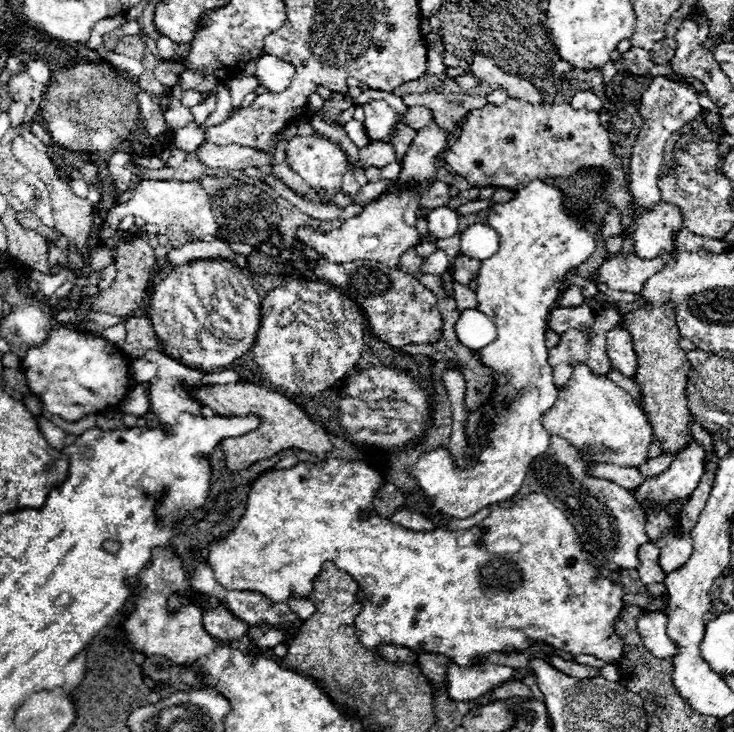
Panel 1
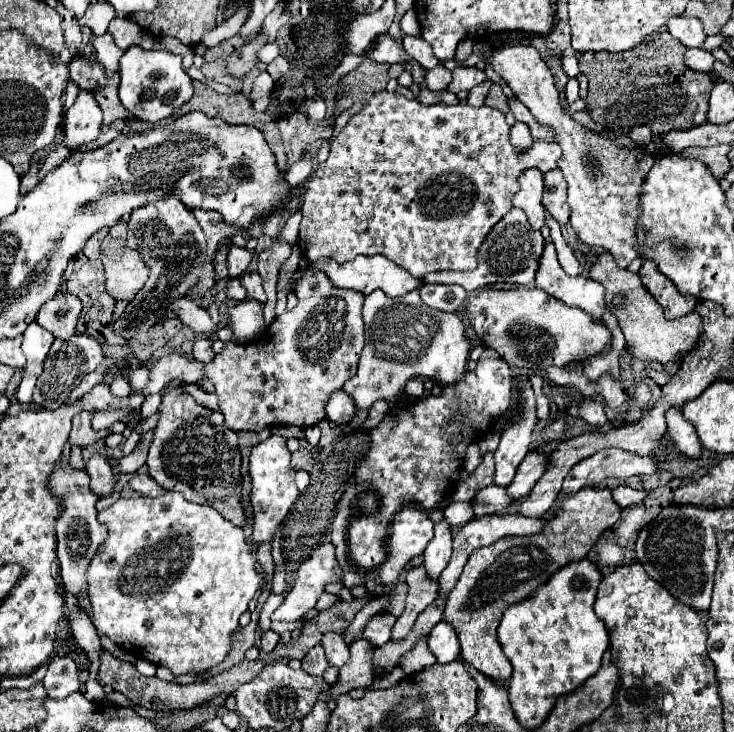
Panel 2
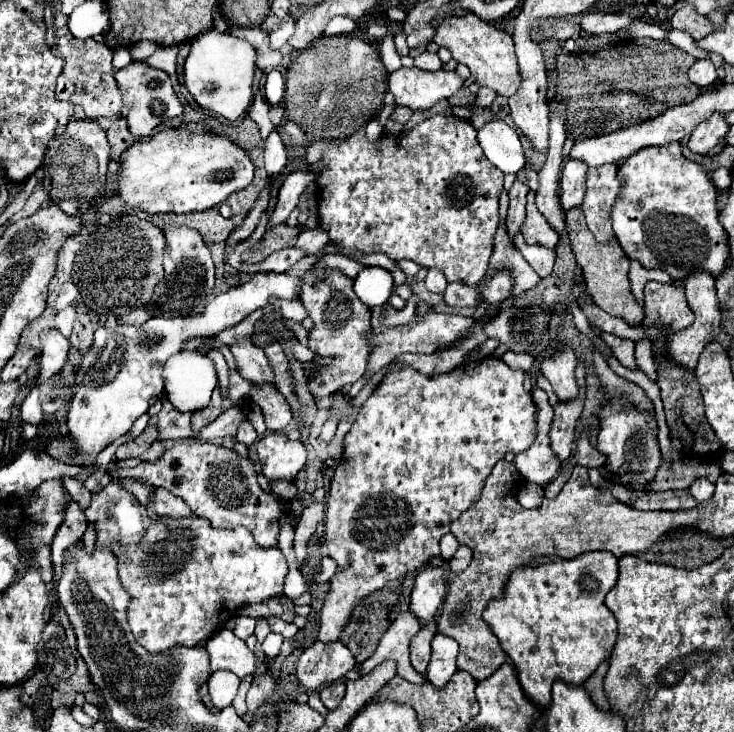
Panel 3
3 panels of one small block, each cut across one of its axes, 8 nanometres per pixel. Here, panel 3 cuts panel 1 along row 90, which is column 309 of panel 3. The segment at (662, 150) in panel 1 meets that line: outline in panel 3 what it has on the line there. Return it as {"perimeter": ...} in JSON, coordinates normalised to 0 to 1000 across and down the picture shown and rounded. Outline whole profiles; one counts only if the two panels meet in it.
{"perimeter":[[[428,877],[406,899],[403,926],[414,945],[425,948],[469,926],[482,910],[482,896],[466,877]]]}

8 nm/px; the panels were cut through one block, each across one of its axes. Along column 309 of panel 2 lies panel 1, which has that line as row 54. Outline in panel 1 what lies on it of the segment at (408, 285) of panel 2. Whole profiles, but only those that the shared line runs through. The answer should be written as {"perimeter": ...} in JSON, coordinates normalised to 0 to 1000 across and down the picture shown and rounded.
{"perimeter":[[[360,74],[349,85],[349,107],[354,117],[365,120],[368,126],[384,126],[395,117],[403,93],[371,74]]]}

